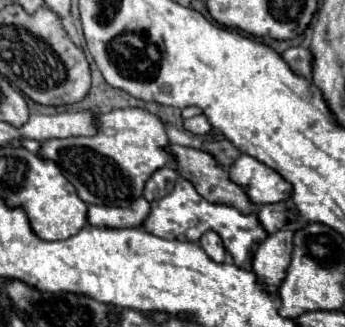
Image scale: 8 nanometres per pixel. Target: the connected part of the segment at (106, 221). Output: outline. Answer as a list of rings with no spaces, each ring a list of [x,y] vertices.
[[[139,197],[127,209],[121,207],[87,207],[87,221],[97,227],[141,227],[141,221],[149,215],[149,201]]]

